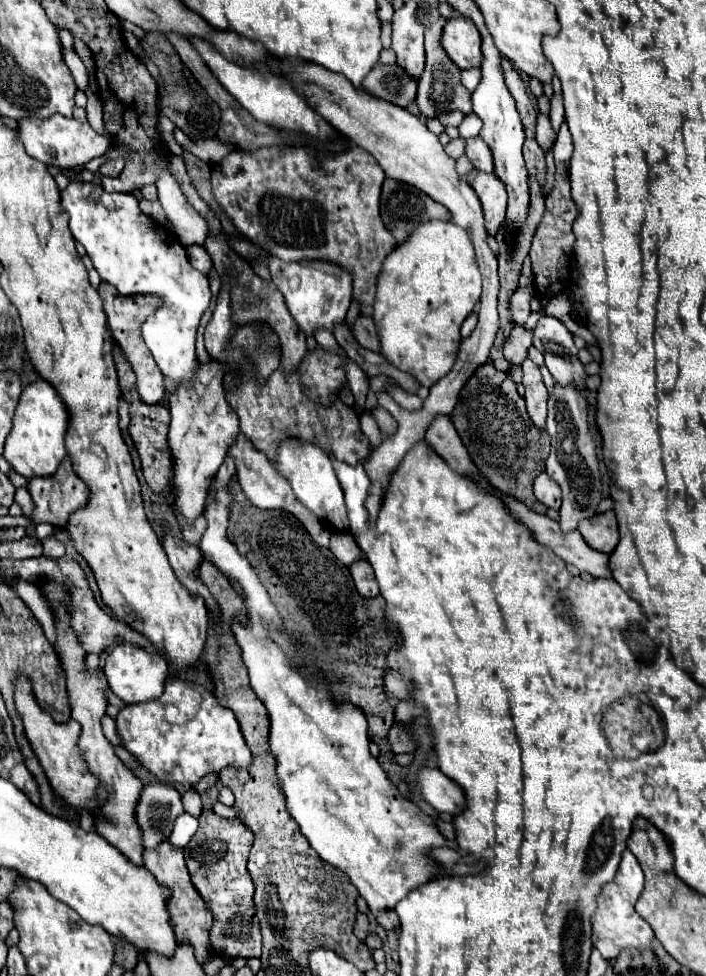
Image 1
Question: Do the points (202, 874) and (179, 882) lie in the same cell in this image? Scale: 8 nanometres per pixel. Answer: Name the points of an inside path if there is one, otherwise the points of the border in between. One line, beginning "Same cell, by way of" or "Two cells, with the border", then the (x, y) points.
Two cells, with the border (184, 848), (184, 858), (191, 881), (213, 916), (212, 927), (209, 931), (209, 941), (214, 955)

